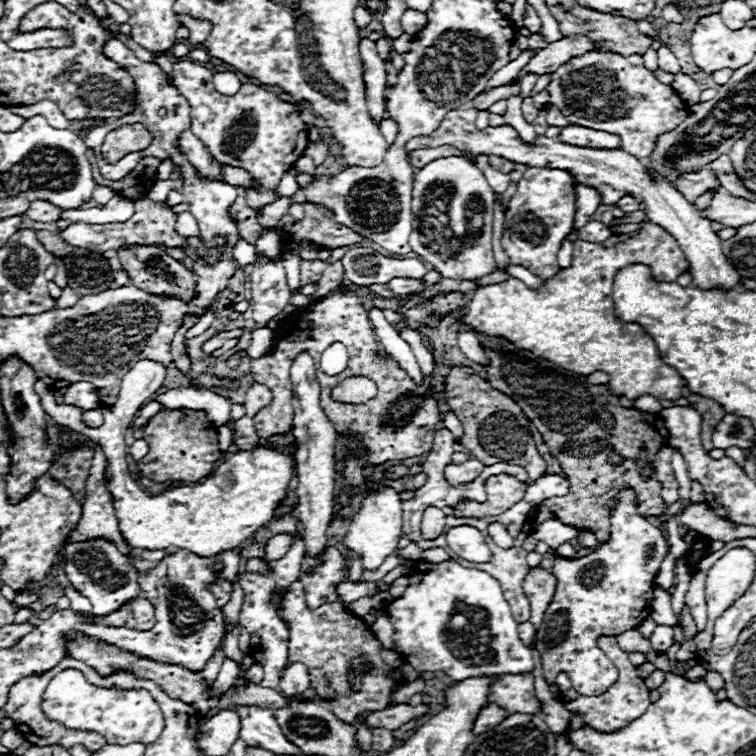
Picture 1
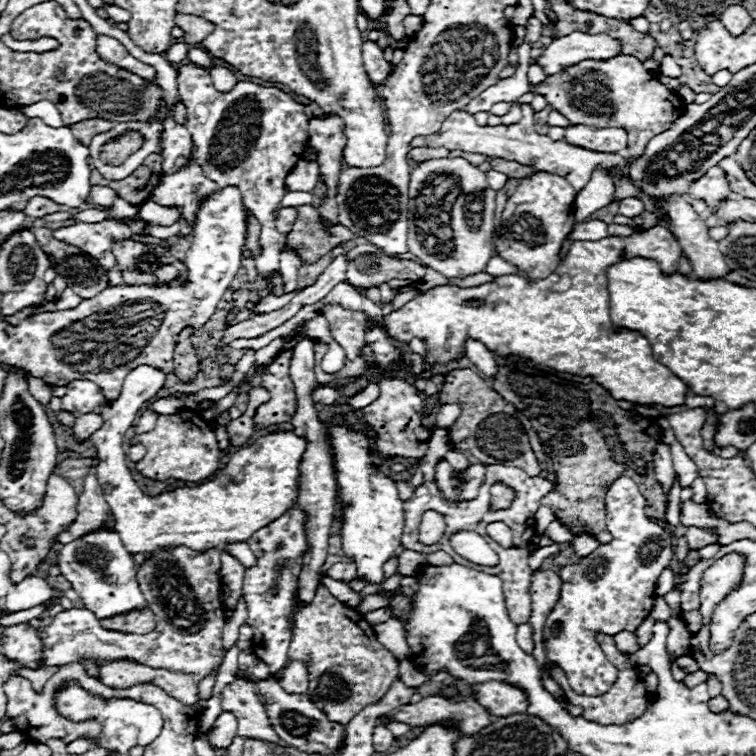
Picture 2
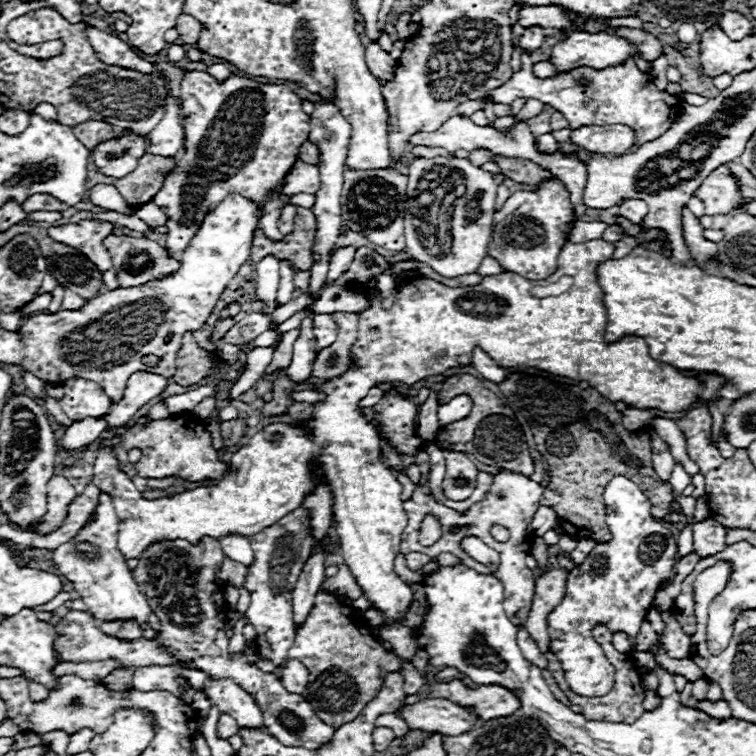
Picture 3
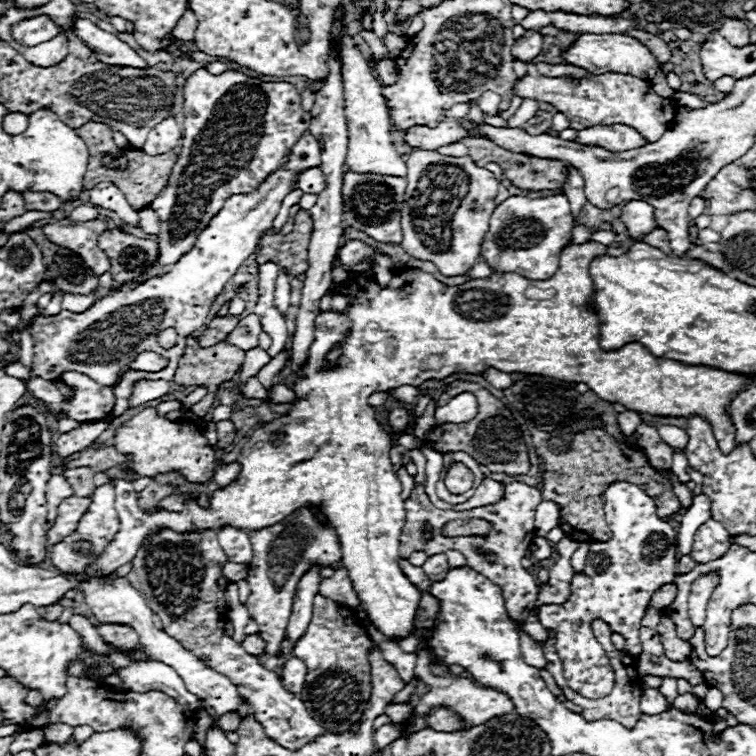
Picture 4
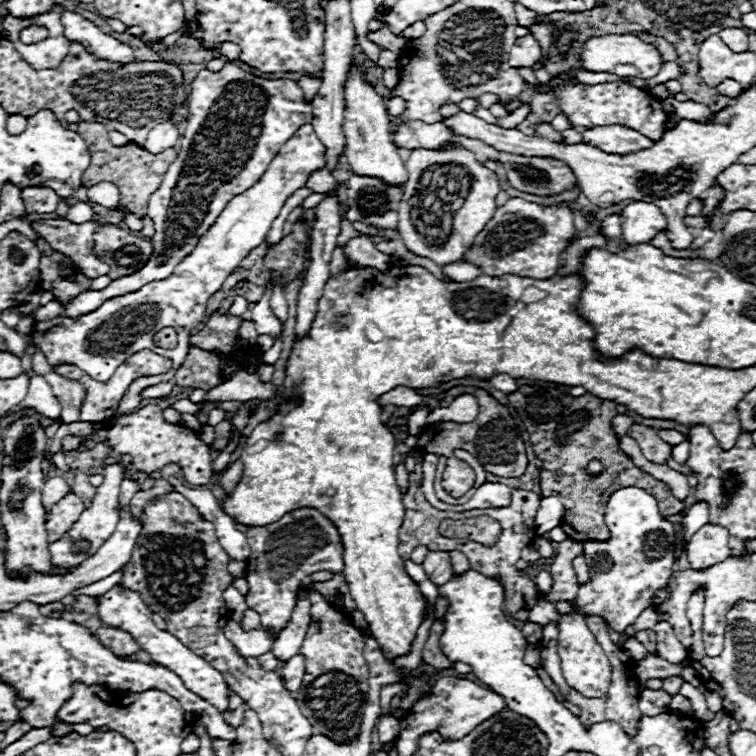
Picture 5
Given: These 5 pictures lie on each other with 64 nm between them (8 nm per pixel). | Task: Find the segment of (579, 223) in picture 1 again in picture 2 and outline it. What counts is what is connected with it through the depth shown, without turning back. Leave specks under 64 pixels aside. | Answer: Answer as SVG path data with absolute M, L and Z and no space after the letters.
M596 168L592 172L590 182L584 186L584 190L578 192L578 196L574 200L576 222L584 222L586 216L590 216L592 212L614 202L614 190L616 190L616 186L614 186L610 172Z

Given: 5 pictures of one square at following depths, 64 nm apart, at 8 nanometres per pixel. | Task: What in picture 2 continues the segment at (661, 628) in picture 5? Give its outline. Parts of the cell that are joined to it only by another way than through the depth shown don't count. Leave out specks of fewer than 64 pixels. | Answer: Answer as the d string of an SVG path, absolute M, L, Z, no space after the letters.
M672 616L670 622L666 622L668 628L670 628L670 634L668 634L668 642L666 642L666 650L670 656L684 656L686 650L690 648L690 639L692 634L684 628L682 620Z

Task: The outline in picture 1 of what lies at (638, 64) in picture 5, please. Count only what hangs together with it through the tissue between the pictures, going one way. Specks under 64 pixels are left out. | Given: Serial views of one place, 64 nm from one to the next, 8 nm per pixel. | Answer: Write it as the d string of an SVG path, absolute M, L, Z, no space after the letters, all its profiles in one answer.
M564 36L562 40L548 44L534 58L530 58L530 62L520 70L520 74L524 76L526 72L536 72L536 74L556 72L568 60L594 50L596 50L596 42L586 36Z

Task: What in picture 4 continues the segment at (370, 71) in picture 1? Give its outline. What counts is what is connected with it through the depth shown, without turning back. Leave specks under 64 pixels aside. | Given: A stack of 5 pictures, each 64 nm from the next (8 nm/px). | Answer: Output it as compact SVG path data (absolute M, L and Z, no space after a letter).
M394 60L374 62L374 70L378 72L378 78L382 80L382 84L394 84L394 80L398 78L398 72L396 72L396 62L394 62Z

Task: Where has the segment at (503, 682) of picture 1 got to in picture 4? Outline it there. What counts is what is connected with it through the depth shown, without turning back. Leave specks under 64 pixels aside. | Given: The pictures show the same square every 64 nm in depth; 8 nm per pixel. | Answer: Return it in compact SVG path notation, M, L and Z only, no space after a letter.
M420 650L418 652L418 662L416 662L416 668L414 668L416 676L422 678L430 690L418 700L418 704L414 706L414 724L410 722L404 722L404 730L402 730L402 736L408 736L412 732L418 732L418 730L424 730L426 728L426 714L430 712L430 708L440 708L440 706L446 706L450 710L454 710L460 718L460 724L462 728L460 730L468 730L472 726L478 726L478 724L484 724L486 720L494 718L494 716L502 716L502 714L510 714L514 710L514 704L512 700L494 690L494 688L486 688L486 686L476 686L472 680L468 678L456 678L456 676L434 676L430 672L430 668L426 666L426 652Z

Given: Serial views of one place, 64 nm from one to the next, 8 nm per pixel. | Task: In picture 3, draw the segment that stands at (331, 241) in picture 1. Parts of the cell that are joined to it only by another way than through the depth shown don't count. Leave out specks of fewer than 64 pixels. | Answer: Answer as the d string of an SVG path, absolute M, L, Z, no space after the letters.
M298 208L294 216L294 232L284 236L284 240L270 240L262 230L256 230L256 250L252 250L250 260L258 262L264 256L278 256L278 260L288 260L294 270L308 270L312 266L310 250L314 246L316 218L310 208Z

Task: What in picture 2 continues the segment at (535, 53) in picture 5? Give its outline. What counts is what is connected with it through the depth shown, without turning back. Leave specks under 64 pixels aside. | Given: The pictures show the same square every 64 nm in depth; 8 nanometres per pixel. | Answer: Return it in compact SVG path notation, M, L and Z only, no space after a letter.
M530 18L528 20L528 24L526 24L526 36L524 36L524 42L538 42L540 40L540 36L542 36L542 28L544 28L544 24L540 22L540 20L536 20L536 18Z

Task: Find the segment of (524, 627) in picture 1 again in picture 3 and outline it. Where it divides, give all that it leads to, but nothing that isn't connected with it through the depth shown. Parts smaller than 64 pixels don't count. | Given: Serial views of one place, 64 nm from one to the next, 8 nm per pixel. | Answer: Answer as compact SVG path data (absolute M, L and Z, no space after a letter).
M522 626L518 630L518 644L520 644L522 654L526 656L526 660L530 660L532 664L538 664L538 668L546 668L546 656L538 650L536 642L530 638L530 634Z

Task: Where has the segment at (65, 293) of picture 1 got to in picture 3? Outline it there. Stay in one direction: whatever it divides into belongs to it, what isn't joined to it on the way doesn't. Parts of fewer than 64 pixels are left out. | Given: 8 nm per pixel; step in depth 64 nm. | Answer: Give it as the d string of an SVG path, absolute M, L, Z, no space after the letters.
M66 290L64 300L62 300L62 304L60 304L60 310L74 310L74 308L82 308L86 302L88 302L86 298L82 298L82 296L78 296L78 294Z

